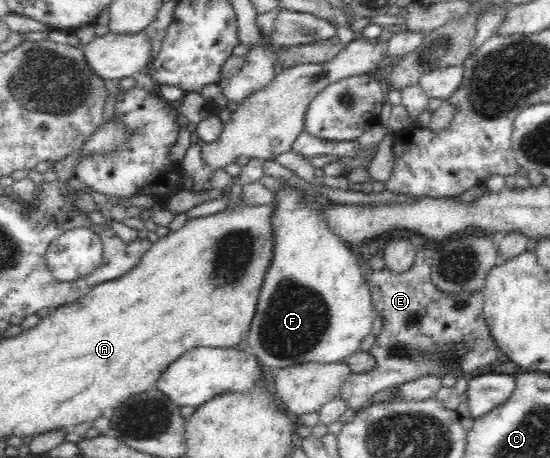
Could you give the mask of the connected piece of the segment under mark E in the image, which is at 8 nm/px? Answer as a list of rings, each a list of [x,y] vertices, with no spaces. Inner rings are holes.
[[[423,242],[420,247],[417,247],[414,263],[410,269],[402,273],[394,273],[387,267],[374,269],[369,266],[364,272],[364,277],[372,292],[372,308],[383,317],[383,328],[377,335],[377,342],[368,351],[374,357],[374,367],[362,373],[350,373],[341,387],[340,394],[347,401],[350,409],[360,409],[372,395],[376,395],[383,389],[401,386],[424,375],[444,377],[456,374],[459,377],[490,363],[498,361],[505,363],[482,315],[484,294],[478,290],[464,291],[457,295],[438,289],[431,279],[431,267],[436,258],[435,255],[436,251]],[[456,301],[465,303],[466,307],[454,308]]]

